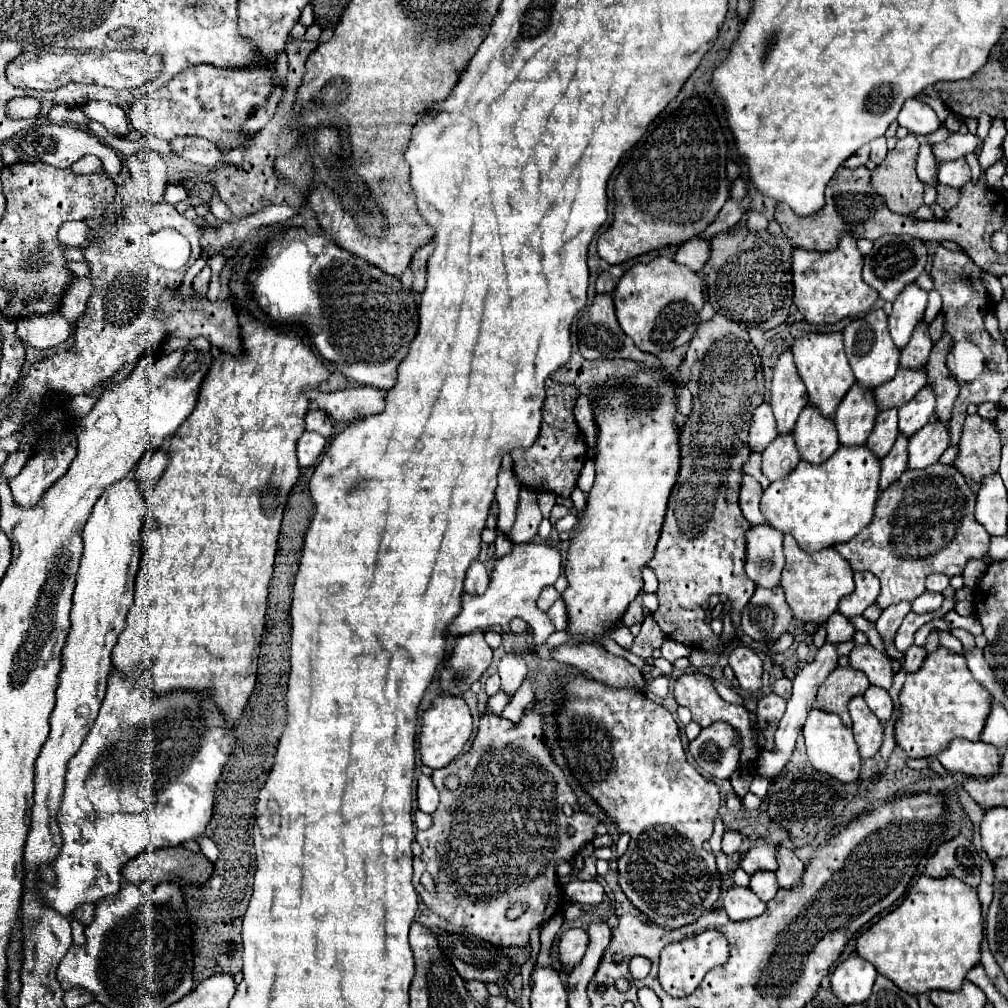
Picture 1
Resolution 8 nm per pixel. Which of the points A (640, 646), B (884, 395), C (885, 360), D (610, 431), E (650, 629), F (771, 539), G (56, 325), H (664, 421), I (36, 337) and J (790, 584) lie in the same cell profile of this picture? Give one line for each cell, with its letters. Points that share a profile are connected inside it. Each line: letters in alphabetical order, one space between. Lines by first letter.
A E
B
C
D H
F
G I
J

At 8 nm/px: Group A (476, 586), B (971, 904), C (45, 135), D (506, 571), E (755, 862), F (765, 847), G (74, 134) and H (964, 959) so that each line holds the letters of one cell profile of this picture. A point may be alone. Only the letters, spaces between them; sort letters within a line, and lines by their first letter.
A
B H
C G
D
E F

